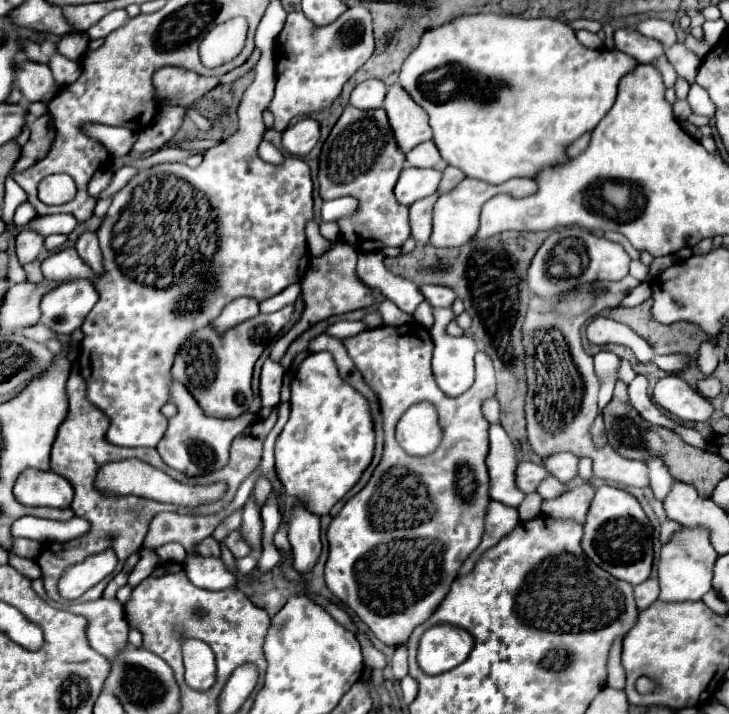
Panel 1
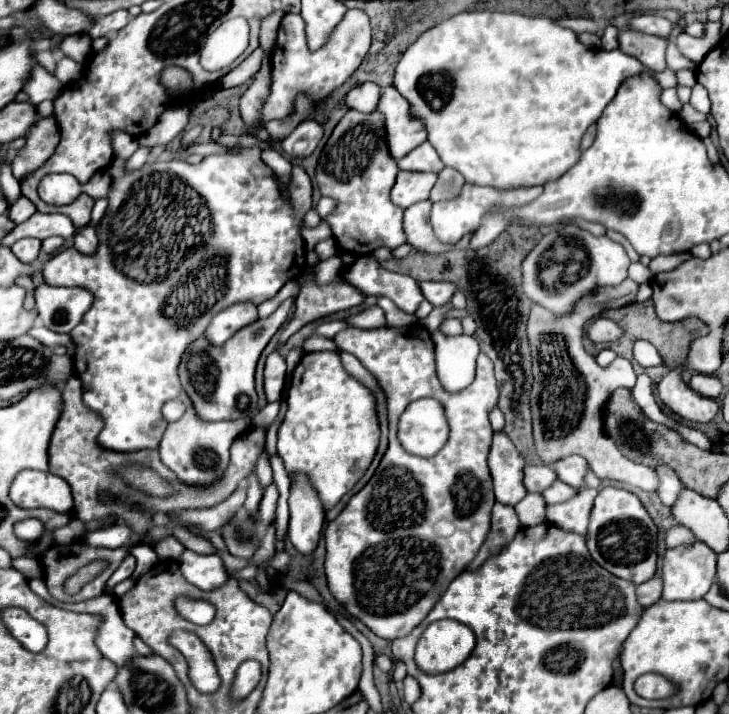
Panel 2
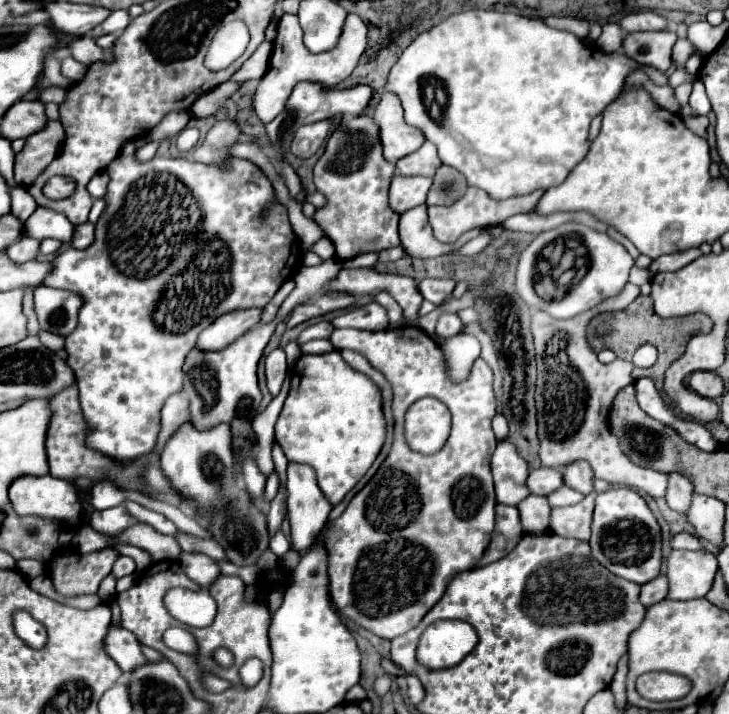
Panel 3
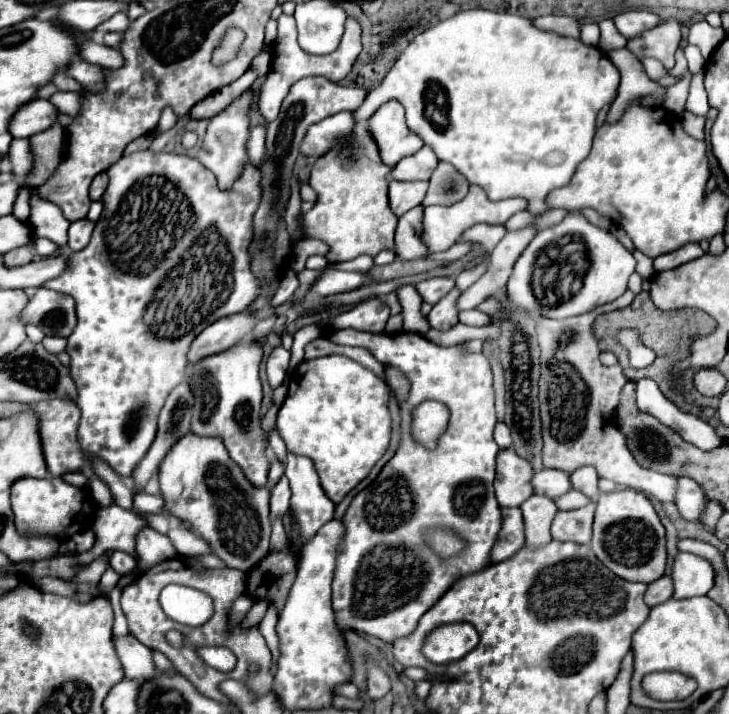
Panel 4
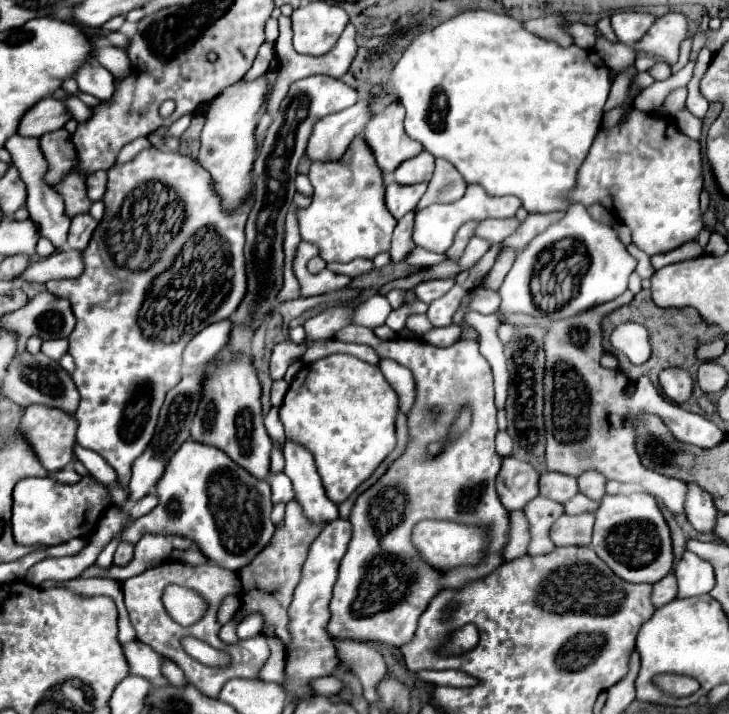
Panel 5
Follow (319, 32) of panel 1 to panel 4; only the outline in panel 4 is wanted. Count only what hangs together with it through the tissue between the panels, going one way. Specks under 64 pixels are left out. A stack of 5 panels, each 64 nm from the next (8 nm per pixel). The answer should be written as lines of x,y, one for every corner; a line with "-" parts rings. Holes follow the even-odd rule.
282,14
278,18
278,38
274,42
274,68
270,70
266,82
262,84
260,88
260,96
258,96
258,110
262,114
262,118
266,122
272,122
276,120
278,112
280,112
280,106
282,106
282,100
286,98
290,86
294,82
298,82
300,78
306,78
306,76
326,76
334,82
340,82
342,78
348,76
348,72
352,70
352,64
356,62
360,50
362,50
362,42
360,42
360,24
354,20
354,18
348,18
346,22
346,30
344,30
344,36
340,40
340,46
326,54
326,56
310,56
306,54
298,42
296,42
296,22
294,22
294,16
286,16

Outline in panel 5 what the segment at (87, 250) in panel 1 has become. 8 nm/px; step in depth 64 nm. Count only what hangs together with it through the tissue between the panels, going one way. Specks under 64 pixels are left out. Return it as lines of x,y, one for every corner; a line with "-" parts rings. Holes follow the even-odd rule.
84,212
84,214
76,214
72,218
72,226
70,226
70,232
68,232
68,246
74,248
74,250
84,250
90,242
90,236
96,228
96,220

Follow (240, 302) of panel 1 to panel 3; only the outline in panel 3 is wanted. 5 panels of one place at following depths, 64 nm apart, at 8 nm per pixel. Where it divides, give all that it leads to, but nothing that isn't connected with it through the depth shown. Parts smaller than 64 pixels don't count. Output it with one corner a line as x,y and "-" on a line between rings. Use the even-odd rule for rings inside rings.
248,308
248,310
234,310
230,314
222,314
216,318
202,334
198,336
196,348
202,352
216,352
252,330
260,322
262,308

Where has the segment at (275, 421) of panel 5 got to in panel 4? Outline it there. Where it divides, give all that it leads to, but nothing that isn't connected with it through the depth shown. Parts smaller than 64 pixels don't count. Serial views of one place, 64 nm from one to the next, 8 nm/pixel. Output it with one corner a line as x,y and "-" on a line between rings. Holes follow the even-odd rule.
276,428
270,430
270,434
268,434
268,442
270,442
272,450
274,450
274,456
276,456
278,460
286,460
286,444
284,444
284,440
282,440
282,436
278,434

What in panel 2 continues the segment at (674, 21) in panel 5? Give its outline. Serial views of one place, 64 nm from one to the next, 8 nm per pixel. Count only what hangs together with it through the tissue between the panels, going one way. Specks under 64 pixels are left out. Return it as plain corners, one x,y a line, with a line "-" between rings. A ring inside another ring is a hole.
624,30
618,36
620,50
624,54
630,54
638,58
644,66
662,72
666,68
666,48
670,44
670,38
656,38
652,34
642,34
634,30

